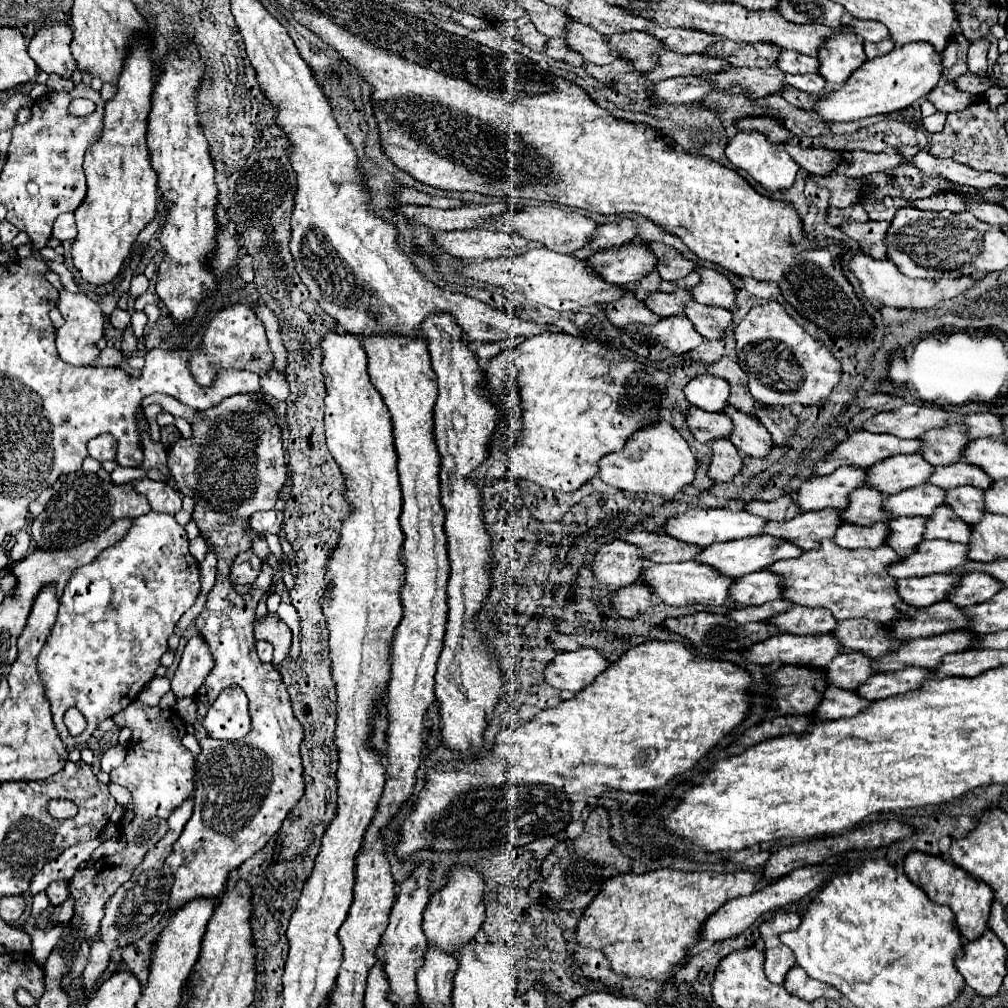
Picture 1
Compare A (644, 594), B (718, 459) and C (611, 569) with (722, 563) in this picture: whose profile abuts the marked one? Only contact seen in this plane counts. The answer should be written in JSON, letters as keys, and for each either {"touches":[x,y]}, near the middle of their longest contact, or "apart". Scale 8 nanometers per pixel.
{"A":"apart","B":"apart","C":"apart"}

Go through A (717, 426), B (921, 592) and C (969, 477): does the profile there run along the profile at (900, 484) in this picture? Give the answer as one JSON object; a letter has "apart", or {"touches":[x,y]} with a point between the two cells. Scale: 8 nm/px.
{"A":"apart","B":"apart","C":{"touches":[931,475]}}

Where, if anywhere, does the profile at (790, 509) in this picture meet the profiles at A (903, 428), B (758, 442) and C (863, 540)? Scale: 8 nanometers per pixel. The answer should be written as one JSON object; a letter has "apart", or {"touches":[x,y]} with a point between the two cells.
{"A":"apart","B":"apart","C":"apart"}

